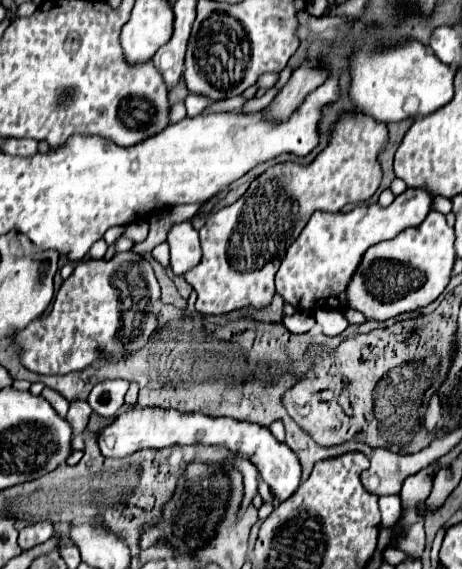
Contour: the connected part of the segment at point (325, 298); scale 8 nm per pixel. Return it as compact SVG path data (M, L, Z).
M408 188L406 192L396 196L396 200L388 208L382 208L380 204L370 204L356 206L350 212L314 212L300 236L282 258L282 264L276 272L276 292L298 310L312 310L318 306L344 310L344 290L350 282L350 276L358 268L366 248L394 238L400 230L408 226L418 226L430 212L430 202L432 194L428 190Z

